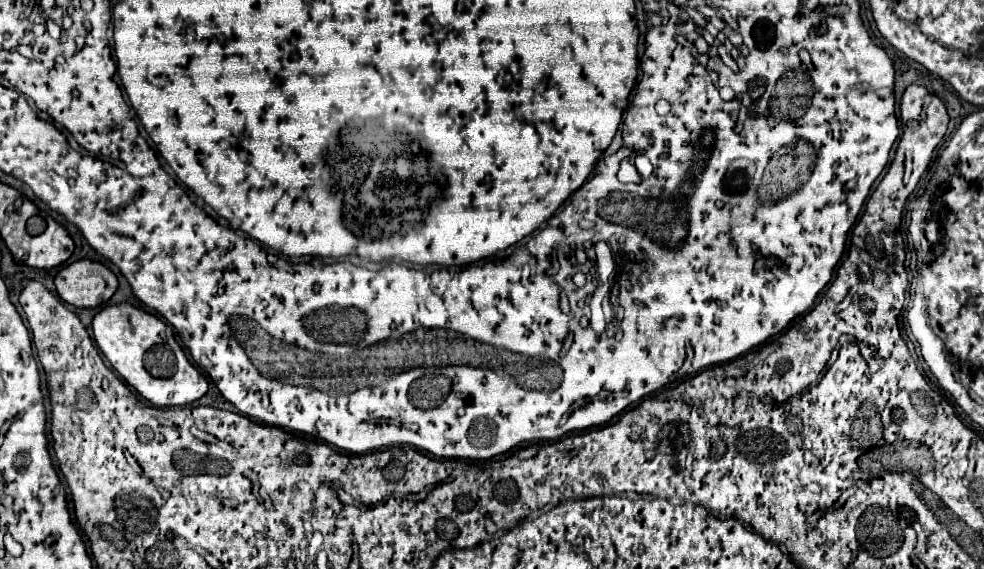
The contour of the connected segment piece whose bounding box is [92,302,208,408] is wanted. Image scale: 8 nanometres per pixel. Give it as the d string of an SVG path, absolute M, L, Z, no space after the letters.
M124 302L102 308L94 316L92 328L94 340L112 368L150 404L160 408L186 406L208 392L208 380L188 362L172 328L158 316Z

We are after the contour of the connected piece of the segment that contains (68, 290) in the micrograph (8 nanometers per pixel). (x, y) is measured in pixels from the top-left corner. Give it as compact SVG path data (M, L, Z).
M78 260L64 266L54 278L58 296L76 308L96 308L112 298L118 278L100 262Z

